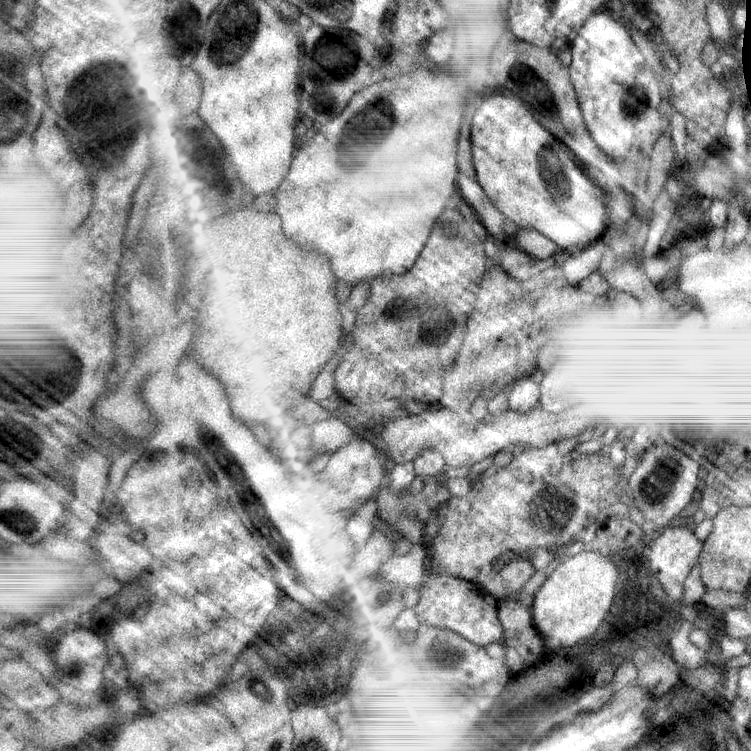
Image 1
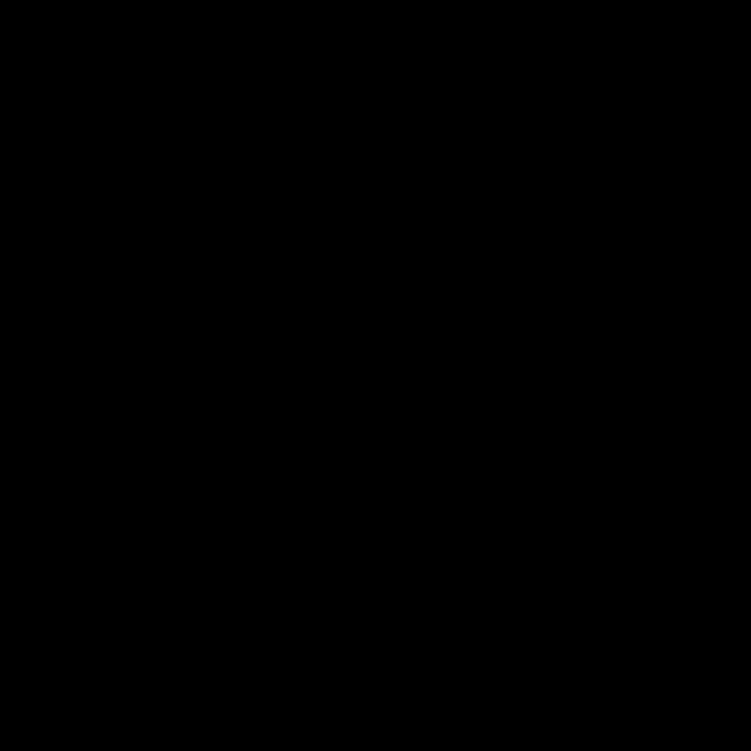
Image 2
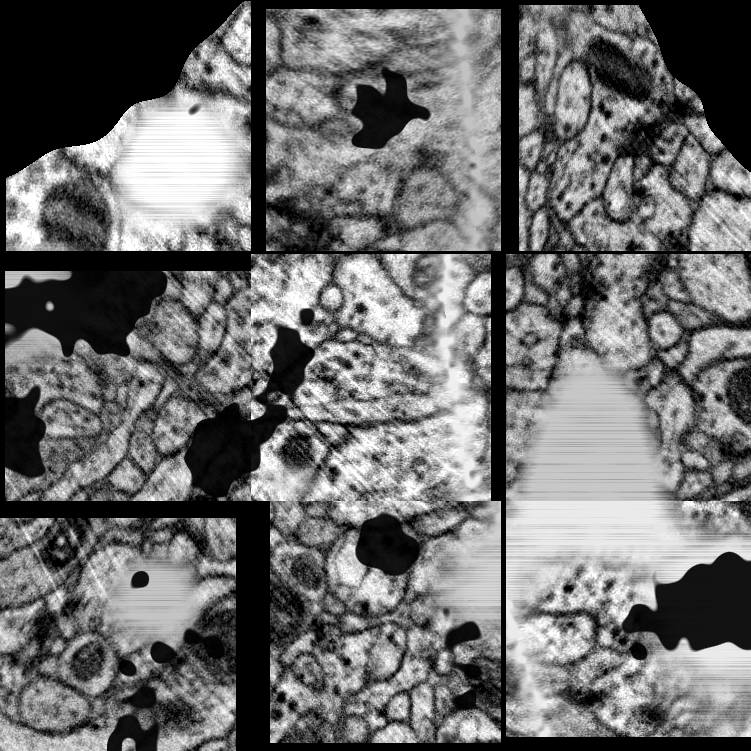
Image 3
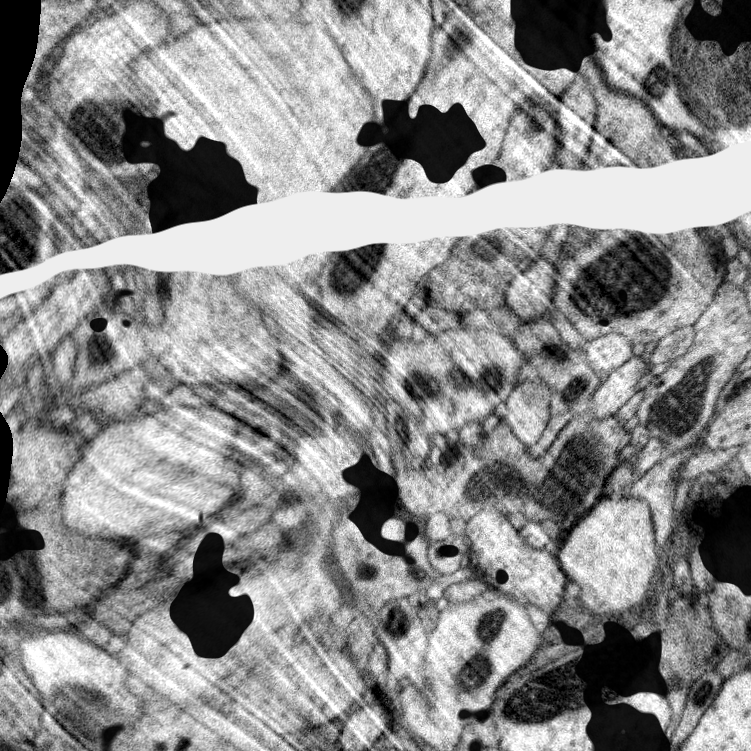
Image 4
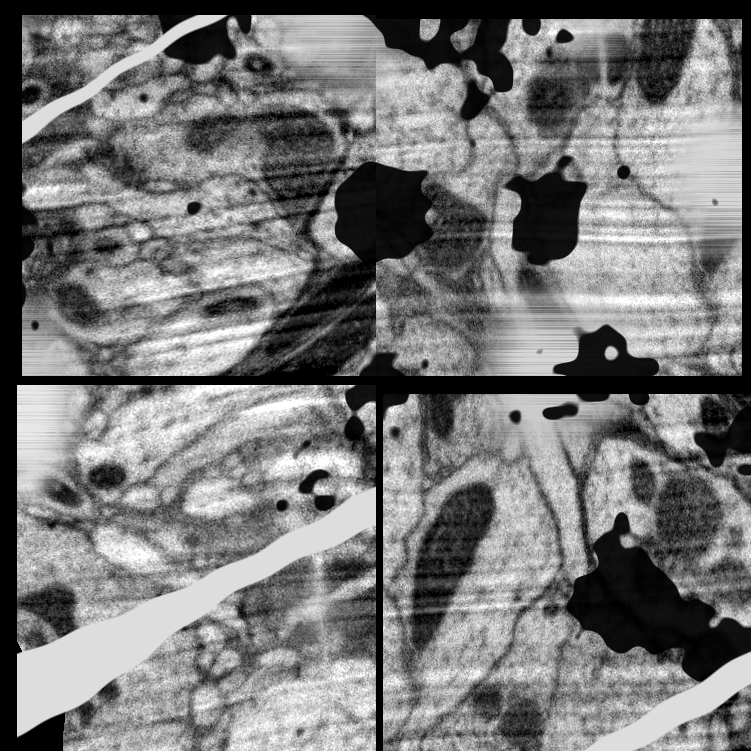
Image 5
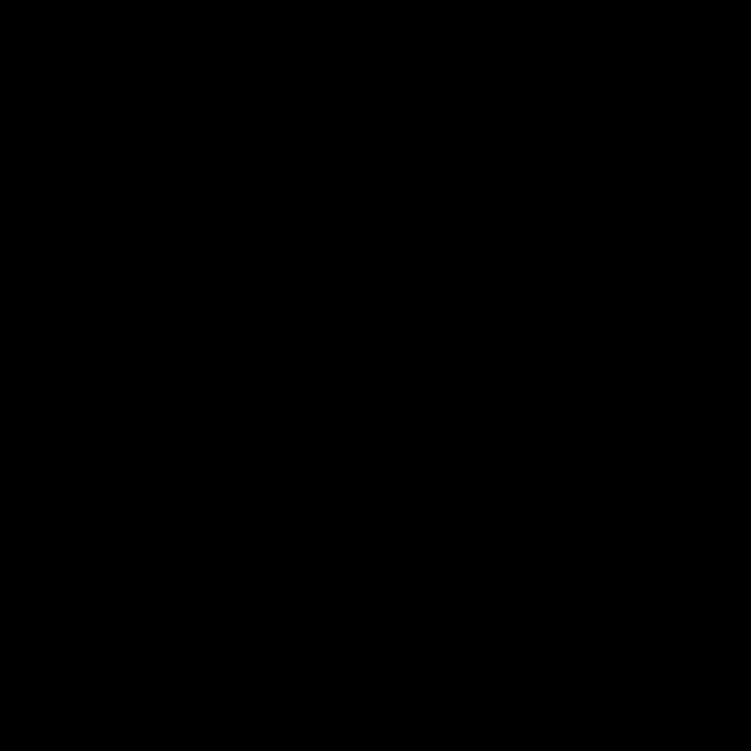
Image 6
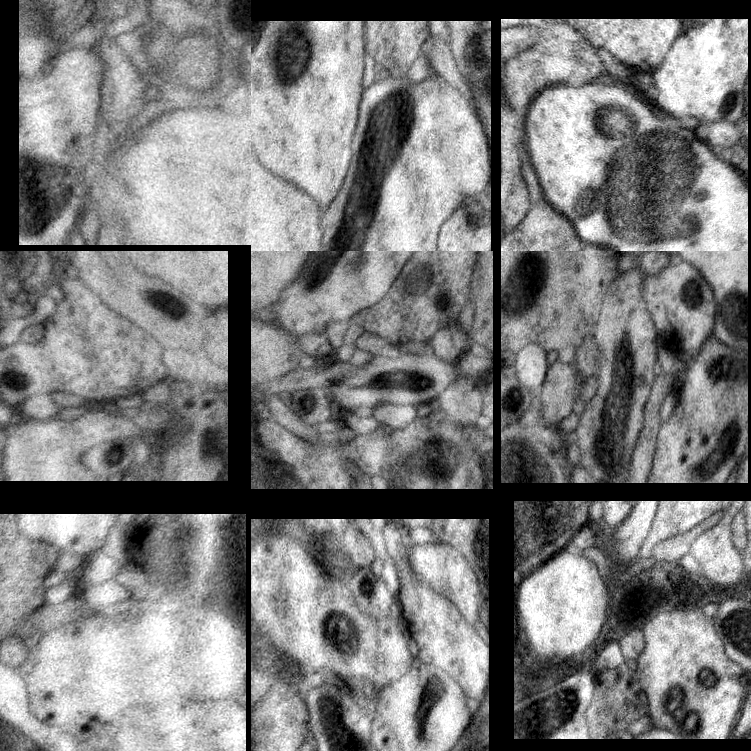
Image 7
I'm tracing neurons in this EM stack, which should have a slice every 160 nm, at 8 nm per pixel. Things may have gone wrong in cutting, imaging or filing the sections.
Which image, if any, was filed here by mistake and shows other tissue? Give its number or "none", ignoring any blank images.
3

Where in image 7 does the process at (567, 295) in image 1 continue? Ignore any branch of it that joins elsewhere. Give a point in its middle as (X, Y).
(545, 273)

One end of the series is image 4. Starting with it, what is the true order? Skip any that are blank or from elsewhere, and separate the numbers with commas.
4, 7, 5, 1

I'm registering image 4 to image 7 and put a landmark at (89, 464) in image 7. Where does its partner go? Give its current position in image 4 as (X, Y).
(212, 461)

